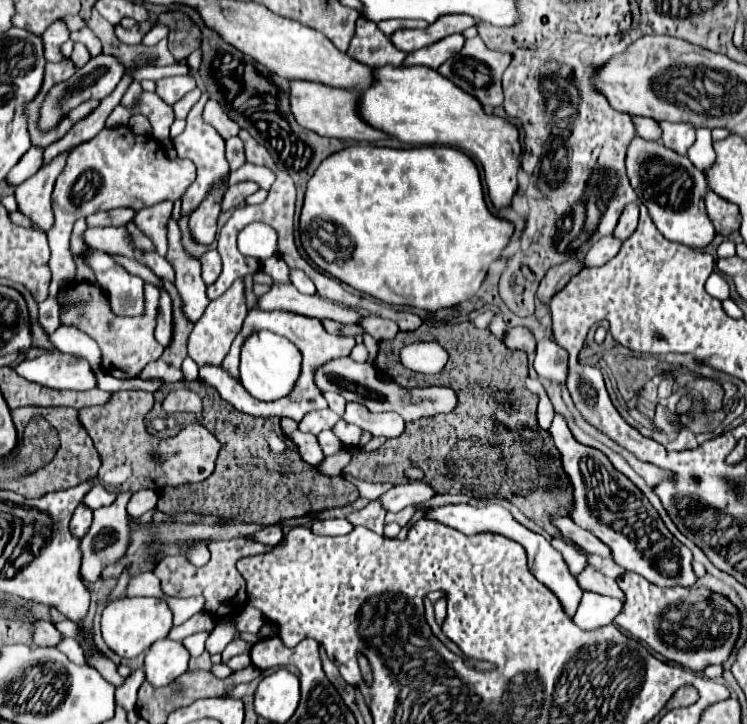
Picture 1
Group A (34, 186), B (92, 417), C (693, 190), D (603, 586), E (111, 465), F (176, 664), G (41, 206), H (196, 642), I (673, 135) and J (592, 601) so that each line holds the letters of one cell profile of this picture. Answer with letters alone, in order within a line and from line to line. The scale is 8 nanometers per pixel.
A G
B E
C
D
F
H
I
J

